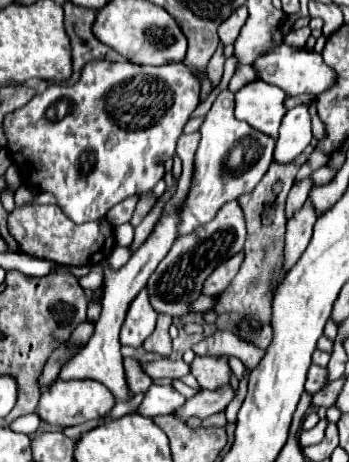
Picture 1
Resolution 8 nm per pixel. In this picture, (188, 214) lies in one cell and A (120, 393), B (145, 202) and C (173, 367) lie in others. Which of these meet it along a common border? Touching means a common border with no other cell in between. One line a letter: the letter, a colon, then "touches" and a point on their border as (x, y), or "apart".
A: touches (179, 216)
B: apart
C: apart

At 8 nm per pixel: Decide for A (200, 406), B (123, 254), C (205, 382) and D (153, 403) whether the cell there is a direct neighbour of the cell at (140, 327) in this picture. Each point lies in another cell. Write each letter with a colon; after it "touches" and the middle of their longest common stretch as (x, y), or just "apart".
A: apart
B: apart
C: apart
D: apart

